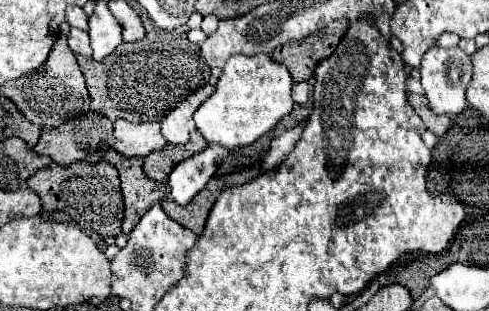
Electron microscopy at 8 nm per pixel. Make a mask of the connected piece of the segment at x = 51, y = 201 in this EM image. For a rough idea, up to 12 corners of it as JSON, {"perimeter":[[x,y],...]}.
{"perimeter":[[108,161],[52,163],[28,179],[42,211],[116,237],[124,215]]}

